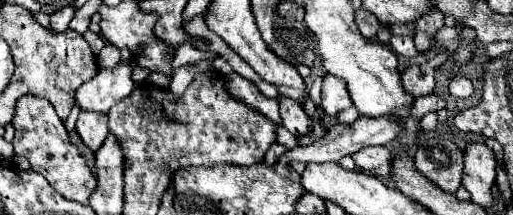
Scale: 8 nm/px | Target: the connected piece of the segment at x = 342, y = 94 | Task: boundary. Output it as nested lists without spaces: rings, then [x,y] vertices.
[[[325,75],[323,87],[321,87],[321,105],[329,117],[335,117],[339,111],[349,109],[353,103],[349,101],[345,81],[341,81],[333,75]]]

